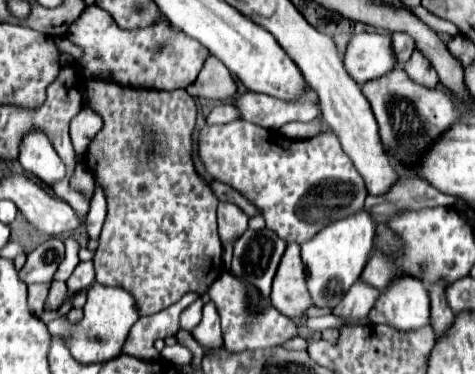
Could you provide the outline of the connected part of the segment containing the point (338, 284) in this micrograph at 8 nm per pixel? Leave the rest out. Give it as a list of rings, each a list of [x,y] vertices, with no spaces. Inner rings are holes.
[[[362,208],[356,214],[350,214],[338,222],[328,224],[312,240],[301,245],[301,258],[306,268],[307,288],[312,294],[314,306],[334,308],[340,302],[340,298],[344,298],[344,294],[350,290],[350,286],[360,278],[374,250],[376,228],[378,228],[376,218],[366,208]]]

